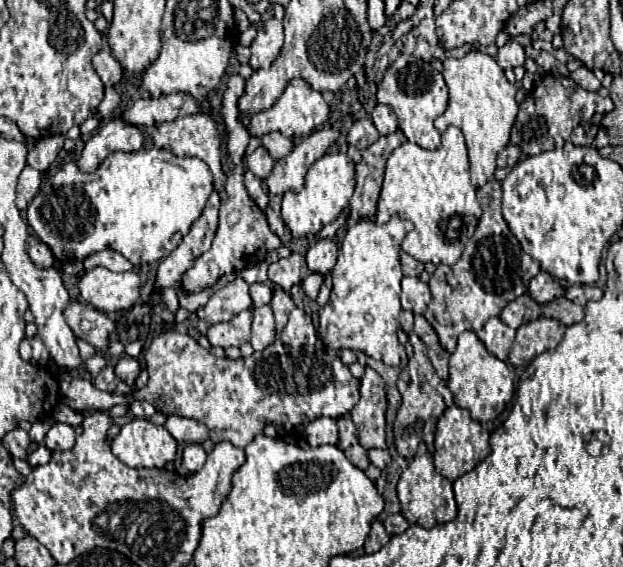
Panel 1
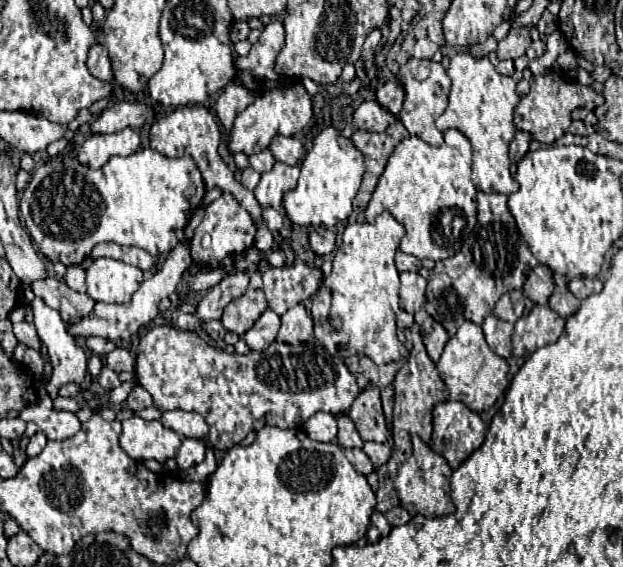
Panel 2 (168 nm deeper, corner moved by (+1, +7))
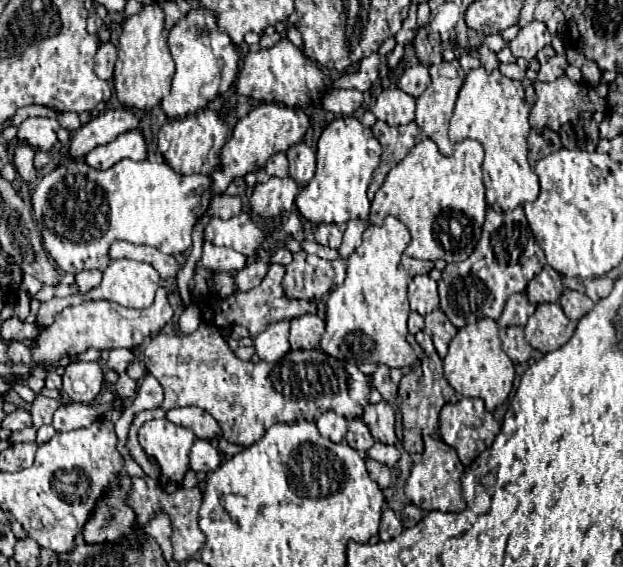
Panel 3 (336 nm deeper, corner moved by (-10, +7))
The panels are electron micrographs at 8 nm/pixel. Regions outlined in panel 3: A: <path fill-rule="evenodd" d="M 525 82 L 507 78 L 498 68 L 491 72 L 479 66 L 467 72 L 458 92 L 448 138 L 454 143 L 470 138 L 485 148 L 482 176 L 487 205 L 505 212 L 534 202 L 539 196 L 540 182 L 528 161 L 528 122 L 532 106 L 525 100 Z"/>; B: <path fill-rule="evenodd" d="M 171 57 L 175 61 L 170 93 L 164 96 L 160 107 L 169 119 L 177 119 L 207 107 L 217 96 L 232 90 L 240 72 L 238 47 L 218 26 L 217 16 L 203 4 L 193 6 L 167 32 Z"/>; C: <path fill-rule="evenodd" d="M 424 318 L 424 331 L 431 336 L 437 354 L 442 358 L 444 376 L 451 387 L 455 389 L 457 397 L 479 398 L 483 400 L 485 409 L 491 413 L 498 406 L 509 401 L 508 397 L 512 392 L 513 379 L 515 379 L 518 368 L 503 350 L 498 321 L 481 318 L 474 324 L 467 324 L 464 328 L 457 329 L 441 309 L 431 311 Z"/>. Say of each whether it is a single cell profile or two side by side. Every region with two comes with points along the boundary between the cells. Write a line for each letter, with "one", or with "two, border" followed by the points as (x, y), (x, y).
A: one
B: one
C: two, border (458, 329), (450, 340), (443, 359)

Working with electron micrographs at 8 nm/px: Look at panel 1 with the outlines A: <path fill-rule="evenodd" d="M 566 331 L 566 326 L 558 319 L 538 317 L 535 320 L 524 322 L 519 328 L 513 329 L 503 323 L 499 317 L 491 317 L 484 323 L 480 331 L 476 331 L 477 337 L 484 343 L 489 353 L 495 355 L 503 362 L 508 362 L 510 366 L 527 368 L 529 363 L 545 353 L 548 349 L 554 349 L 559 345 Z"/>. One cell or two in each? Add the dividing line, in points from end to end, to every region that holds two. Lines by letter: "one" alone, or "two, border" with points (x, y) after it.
A: two, border (516, 330), (512, 347), (507, 356), (508, 361)

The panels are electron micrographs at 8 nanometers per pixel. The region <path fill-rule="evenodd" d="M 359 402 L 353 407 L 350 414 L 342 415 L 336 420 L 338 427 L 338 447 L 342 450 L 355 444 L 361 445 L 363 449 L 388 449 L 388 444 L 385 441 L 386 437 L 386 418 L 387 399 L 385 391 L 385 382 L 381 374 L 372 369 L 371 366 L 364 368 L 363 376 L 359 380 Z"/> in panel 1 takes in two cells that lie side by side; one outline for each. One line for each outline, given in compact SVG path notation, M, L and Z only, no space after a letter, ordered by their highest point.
M371 366L364 368L359 380L359 402L350 412L358 431L358 445L363 449L388 449L385 441L387 399L385 382L381 374Z
M350 414L342 415L336 420L338 427L338 447L342 450L348 449L348 447L358 444L358 431L352 421Z

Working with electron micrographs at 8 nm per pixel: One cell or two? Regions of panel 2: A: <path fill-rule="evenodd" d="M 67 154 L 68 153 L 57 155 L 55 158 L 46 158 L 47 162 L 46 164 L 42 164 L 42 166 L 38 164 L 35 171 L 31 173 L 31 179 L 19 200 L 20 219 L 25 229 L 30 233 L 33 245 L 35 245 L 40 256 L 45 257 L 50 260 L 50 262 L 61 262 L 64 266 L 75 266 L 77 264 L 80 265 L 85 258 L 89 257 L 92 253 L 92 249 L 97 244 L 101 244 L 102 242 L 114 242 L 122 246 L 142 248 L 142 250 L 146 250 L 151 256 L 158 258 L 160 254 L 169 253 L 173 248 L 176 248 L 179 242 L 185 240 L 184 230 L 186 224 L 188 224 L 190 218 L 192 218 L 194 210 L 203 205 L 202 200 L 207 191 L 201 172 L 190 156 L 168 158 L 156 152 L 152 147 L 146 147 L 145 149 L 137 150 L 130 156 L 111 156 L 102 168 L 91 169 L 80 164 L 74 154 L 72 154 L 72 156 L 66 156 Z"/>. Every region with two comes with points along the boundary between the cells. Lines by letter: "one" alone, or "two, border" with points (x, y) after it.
A: one

